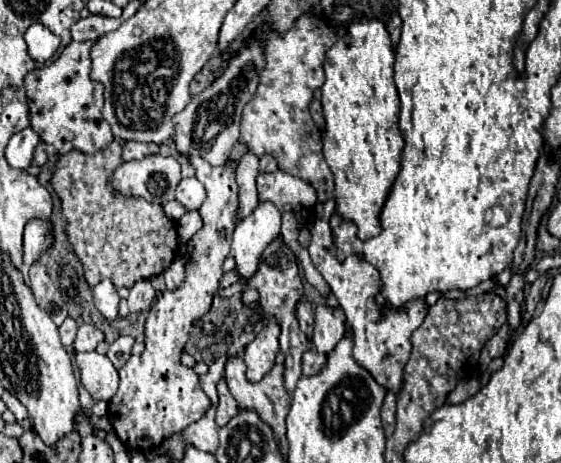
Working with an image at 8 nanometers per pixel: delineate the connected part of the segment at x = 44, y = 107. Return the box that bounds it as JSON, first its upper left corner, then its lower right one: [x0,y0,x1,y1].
[25,41,113,155]

